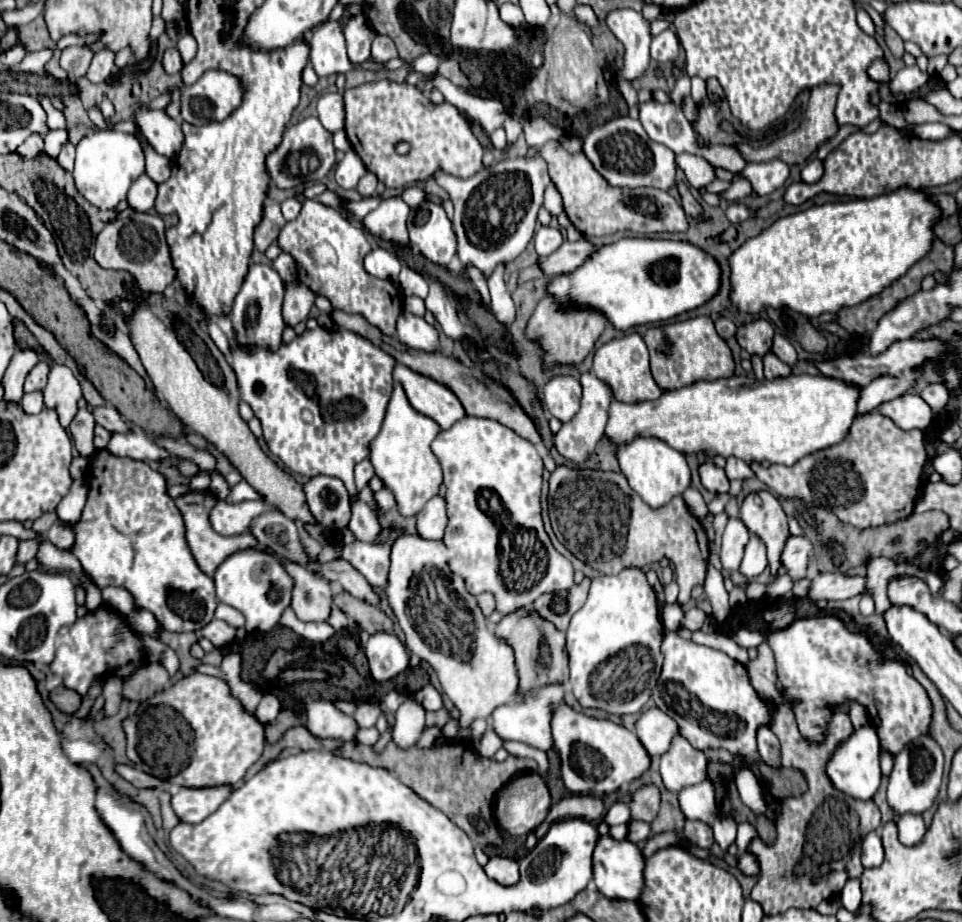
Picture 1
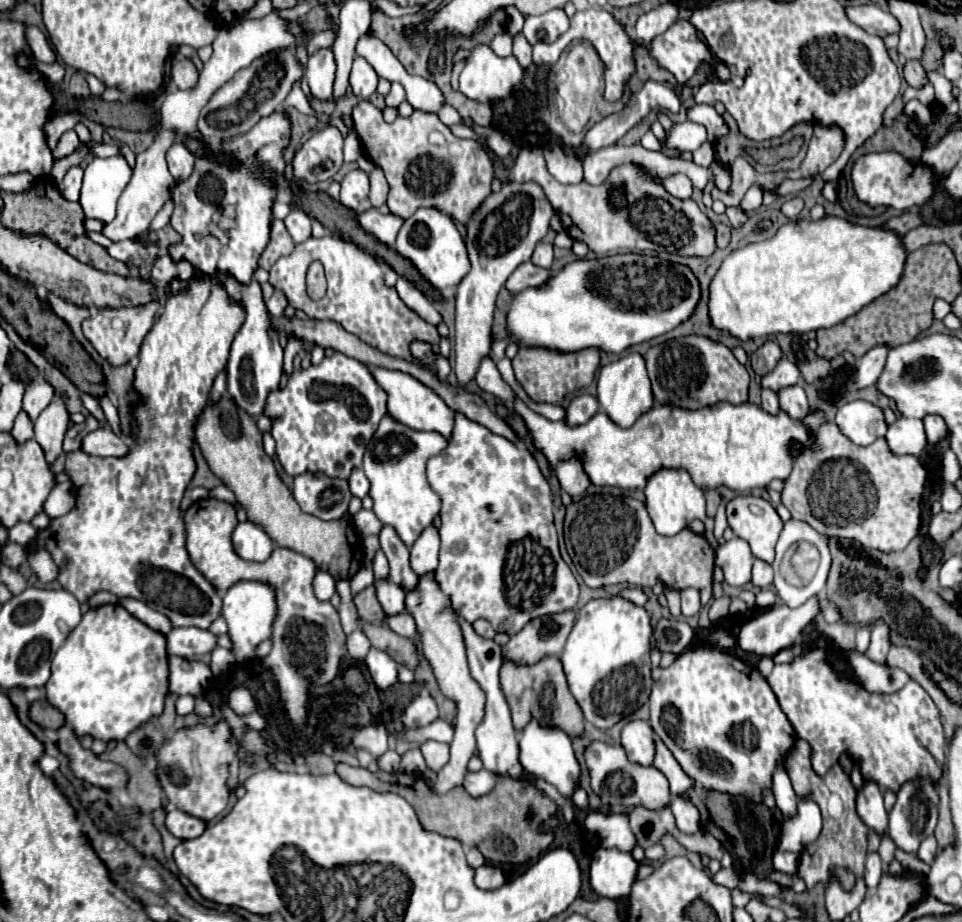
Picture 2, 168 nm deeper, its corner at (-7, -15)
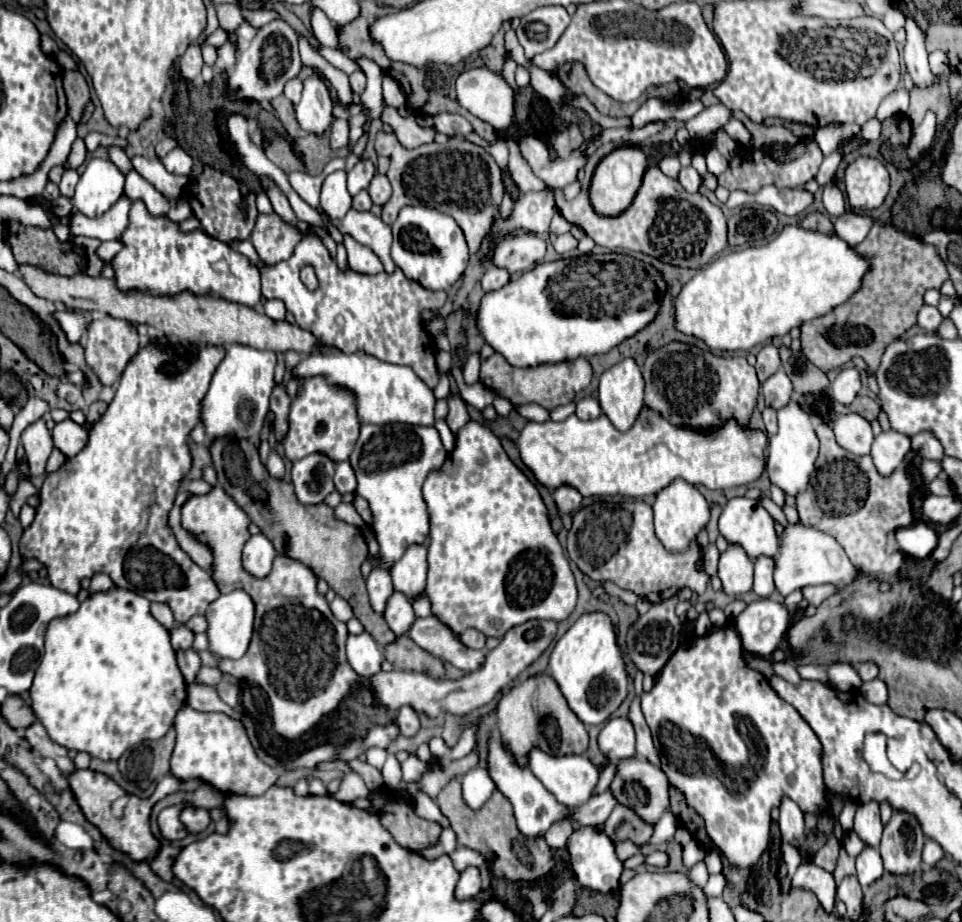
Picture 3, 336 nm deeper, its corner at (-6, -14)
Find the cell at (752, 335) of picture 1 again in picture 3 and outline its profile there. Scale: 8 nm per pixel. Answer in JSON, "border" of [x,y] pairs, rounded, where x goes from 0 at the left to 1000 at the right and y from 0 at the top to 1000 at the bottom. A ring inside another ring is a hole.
{"border":[[[794,374],[786,387],[788,387],[788,392],[786,392],[788,411],[790,411],[790,415],[794,415],[800,407],[805,407],[805,405],[811,400],[809,376],[805,376],[805,374]]]}

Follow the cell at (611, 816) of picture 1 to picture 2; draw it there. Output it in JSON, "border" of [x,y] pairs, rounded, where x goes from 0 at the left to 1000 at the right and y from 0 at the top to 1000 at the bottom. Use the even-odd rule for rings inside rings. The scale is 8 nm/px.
{"border":[[[616,881],[612,885],[612,892],[608,887],[608,896],[625,907],[625,915],[629,920],[643,920],[648,924],[656,924],[660,918],[660,907],[654,898],[654,889],[650,883],[627,885],[623,881]]]}

